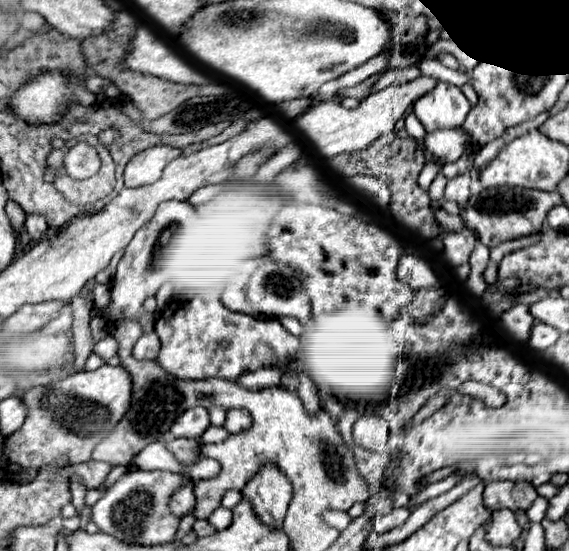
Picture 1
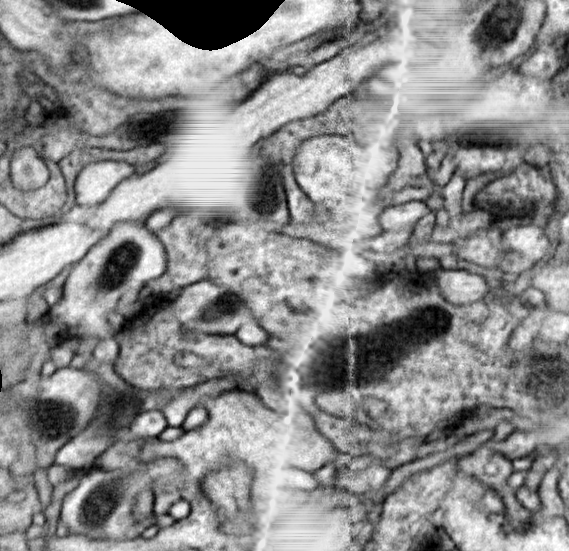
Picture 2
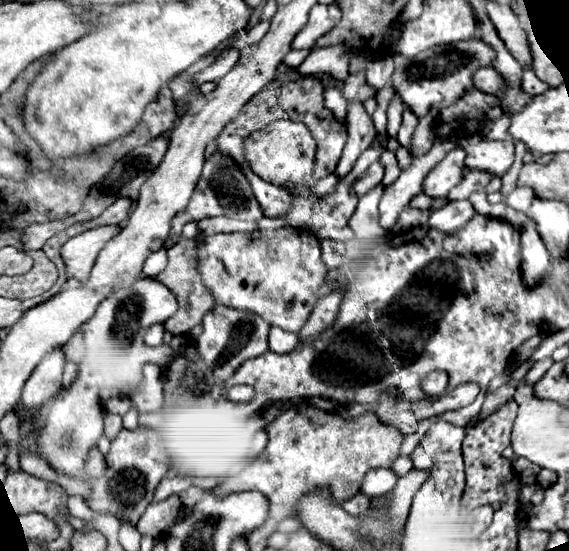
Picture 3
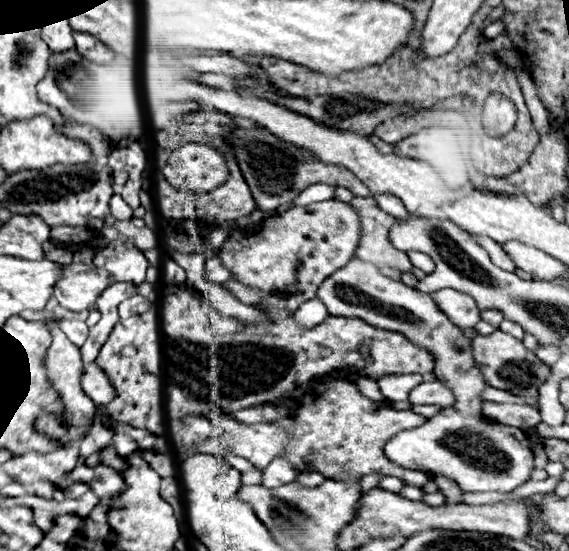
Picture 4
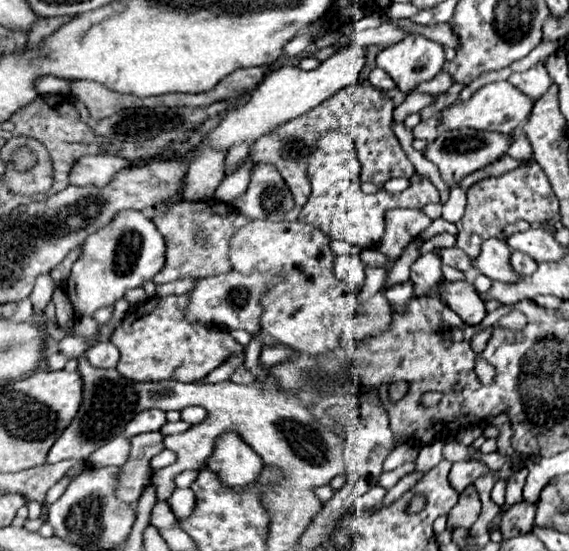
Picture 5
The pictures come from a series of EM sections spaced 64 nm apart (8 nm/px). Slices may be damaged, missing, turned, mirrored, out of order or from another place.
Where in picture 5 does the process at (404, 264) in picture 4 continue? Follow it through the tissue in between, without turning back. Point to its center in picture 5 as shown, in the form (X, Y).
(198, 234)

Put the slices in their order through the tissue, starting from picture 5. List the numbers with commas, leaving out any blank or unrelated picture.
5, 1, 2, 3, 4

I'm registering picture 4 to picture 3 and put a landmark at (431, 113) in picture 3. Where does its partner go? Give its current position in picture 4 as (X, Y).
(100, 219)

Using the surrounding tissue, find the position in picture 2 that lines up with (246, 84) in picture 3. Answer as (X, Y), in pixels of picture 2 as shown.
(330, 84)

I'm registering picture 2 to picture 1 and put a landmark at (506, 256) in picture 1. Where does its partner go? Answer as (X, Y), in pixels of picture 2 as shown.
(480, 187)

